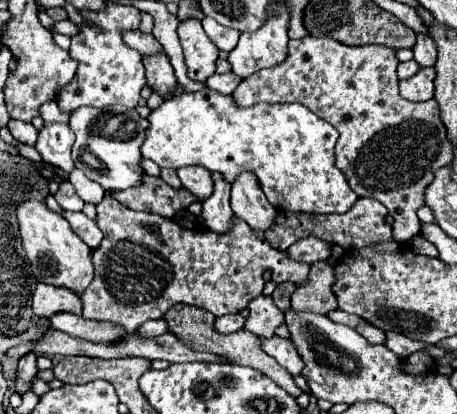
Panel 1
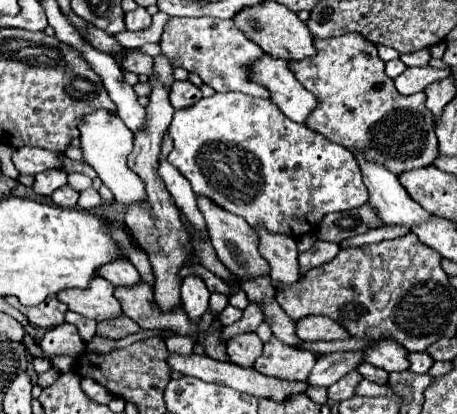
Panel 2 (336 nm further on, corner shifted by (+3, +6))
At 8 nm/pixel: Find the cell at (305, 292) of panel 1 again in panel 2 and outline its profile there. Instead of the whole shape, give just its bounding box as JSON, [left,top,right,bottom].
[297,315,351,341]

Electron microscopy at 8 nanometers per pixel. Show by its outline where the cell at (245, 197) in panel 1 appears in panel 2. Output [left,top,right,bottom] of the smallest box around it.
[253,225,299,285]

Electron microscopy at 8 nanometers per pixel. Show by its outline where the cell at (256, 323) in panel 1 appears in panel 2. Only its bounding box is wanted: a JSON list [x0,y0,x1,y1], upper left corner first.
[227,333,263,367]

